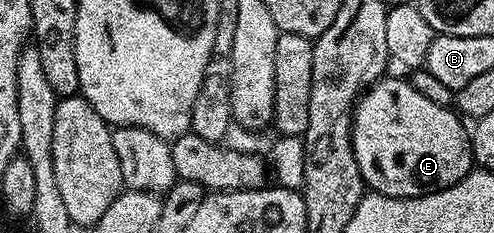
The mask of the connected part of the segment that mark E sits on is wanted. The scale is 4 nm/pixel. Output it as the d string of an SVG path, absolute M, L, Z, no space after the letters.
M391 78L370 84L359 96L351 117L351 144L364 184L372 192L408 199L460 183L473 170L471 140L468 128L463 128L464 120L451 107L437 105L437 101L429 101L429 97L417 93L406 78Z

